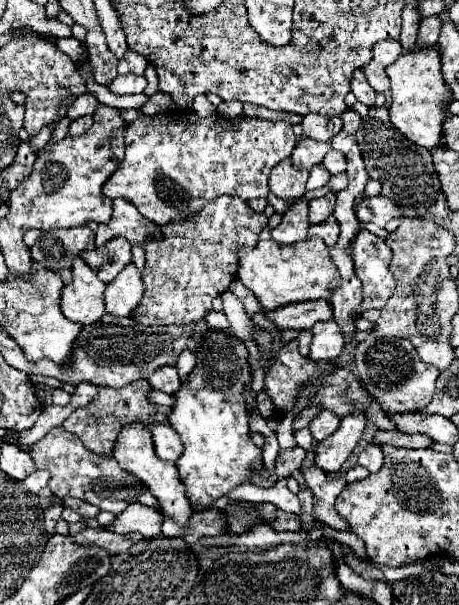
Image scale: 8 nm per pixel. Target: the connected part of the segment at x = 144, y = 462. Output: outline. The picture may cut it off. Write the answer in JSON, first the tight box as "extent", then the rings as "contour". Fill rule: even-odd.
{"extent":[114,425,194,525],"contour":[[[142,425],[124,427],[118,441],[116,441],[114,457],[124,471],[136,475],[142,481],[142,485],[158,499],[158,505],[162,507],[162,513],[166,517],[172,517],[178,525],[188,525],[188,519],[194,515],[194,509],[192,509],[190,499],[184,491],[184,485],[180,483],[180,475],[176,475],[176,465],[156,457],[154,443],[152,443],[152,433],[148,433]]]}

